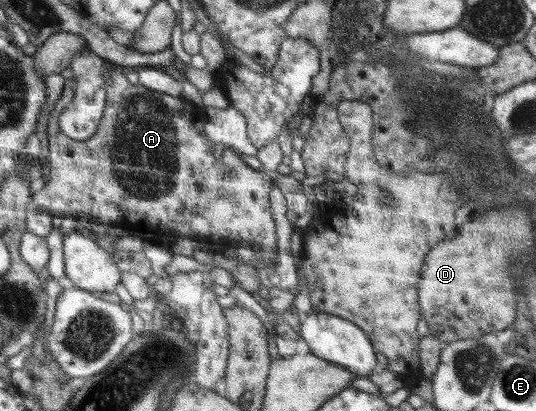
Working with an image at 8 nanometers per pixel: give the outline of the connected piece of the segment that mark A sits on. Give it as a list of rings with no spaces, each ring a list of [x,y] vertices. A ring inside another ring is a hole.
[[[115,66],[103,71],[103,76],[106,82],[106,111],[102,122],[99,123],[97,134],[91,139],[72,140],[60,129],[58,119],[65,106],[67,107],[65,92],[61,94],[55,109],[50,112],[46,126],[50,172],[46,183],[33,192],[30,212],[47,212],[51,216],[72,218],[79,213],[91,214],[101,222],[109,222],[111,225],[115,222],[135,224],[145,220],[153,228],[173,230],[175,234],[181,236],[196,238],[200,234],[205,234],[212,238],[213,242],[219,238],[227,238],[231,242],[245,242],[245,244],[255,242],[253,249],[260,259],[263,259],[266,265],[277,267],[277,264],[272,264],[271,260],[278,258],[277,228],[275,216],[271,213],[270,200],[272,176],[265,171],[249,168],[237,156],[235,162],[228,160],[229,186],[221,186],[223,172],[215,170],[217,166],[217,160],[213,158],[215,145],[209,143],[207,135],[203,134],[203,124],[205,118],[208,118],[203,108],[193,106],[190,102],[183,102],[181,98],[170,96],[165,92],[146,88],[140,83],[133,86],[127,80],[125,71],[119,74],[119,68]],[[223,194],[237,196],[237,200],[233,200],[233,210],[231,210],[231,200],[229,200],[229,210],[221,210],[227,208],[227,200]]]

